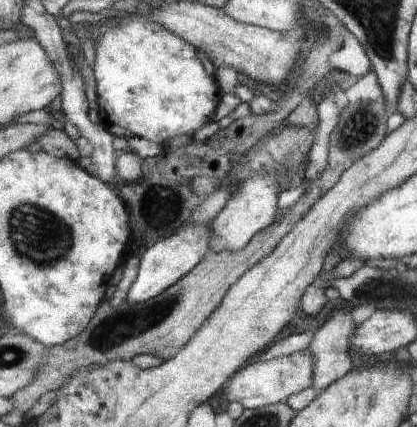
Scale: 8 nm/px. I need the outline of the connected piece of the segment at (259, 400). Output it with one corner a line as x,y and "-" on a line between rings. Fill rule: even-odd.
308,349
269,360
250,361
248,366
238,370
228,379
222,397
228,402
238,401
244,410
286,402
291,395
300,393
312,385
314,369
314,359

